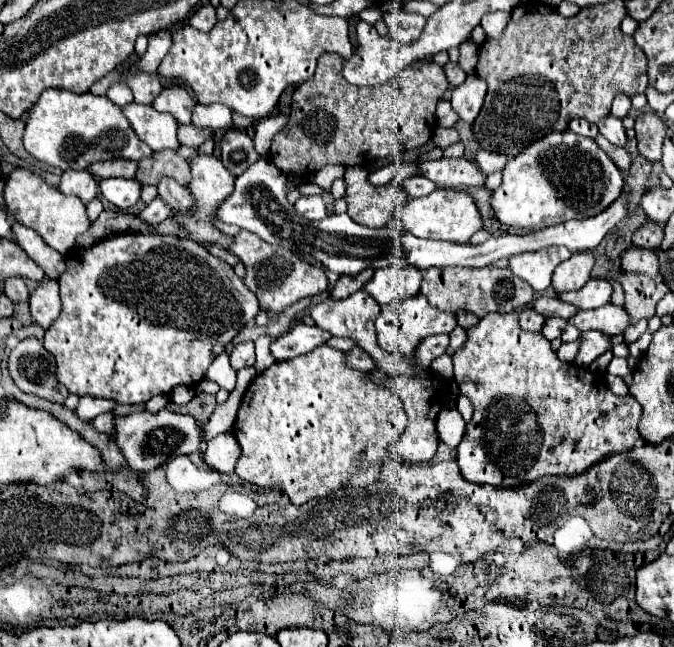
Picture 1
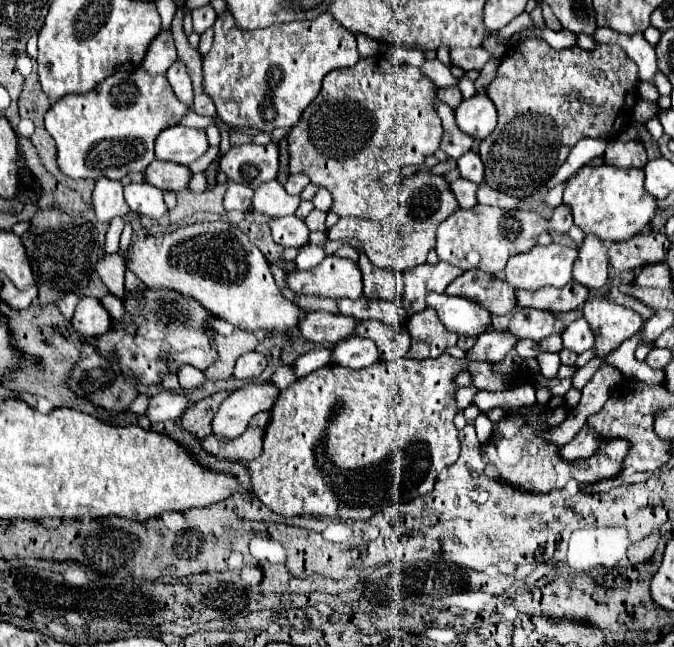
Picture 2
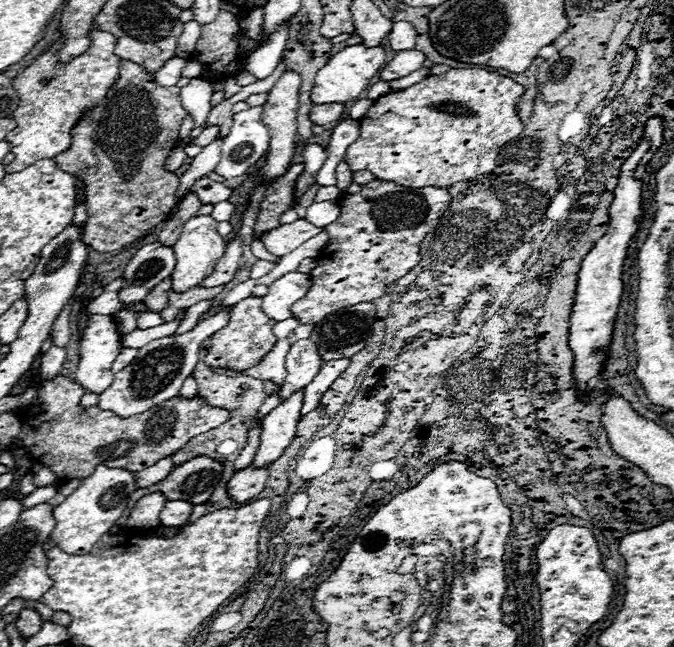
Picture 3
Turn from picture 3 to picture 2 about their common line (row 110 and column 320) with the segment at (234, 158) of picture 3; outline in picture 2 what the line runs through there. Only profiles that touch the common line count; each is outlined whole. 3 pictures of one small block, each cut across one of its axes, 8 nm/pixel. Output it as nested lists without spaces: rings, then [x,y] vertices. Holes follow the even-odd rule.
[[[308,242],[308,244],[304,244],[304,246],[298,248],[296,266],[298,266],[300,270],[314,268],[316,264],[320,264],[320,262],[324,260],[324,256],[326,256],[326,252],[324,252],[324,248],[322,248],[320,244],[312,244],[312,242]]]

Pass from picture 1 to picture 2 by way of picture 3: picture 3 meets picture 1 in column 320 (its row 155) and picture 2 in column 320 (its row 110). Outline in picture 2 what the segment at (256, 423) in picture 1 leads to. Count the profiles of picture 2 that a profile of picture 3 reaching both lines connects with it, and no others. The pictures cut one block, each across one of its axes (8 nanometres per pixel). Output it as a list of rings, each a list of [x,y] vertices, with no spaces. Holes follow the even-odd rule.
[[[494,328],[476,340],[466,360],[442,354],[426,360],[380,360],[378,364],[362,370],[328,364],[298,378],[294,384],[280,390],[270,408],[270,422],[264,430],[262,452],[258,458],[248,462],[248,476],[258,498],[282,516],[306,514],[342,520],[368,520],[392,504],[402,504],[416,496],[430,494],[440,470],[454,464],[460,456],[458,430],[452,422],[456,416],[454,376],[460,370],[466,370],[468,362],[500,362],[518,344],[518,340],[520,338],[510,330]],[[376,468],[382,468],[382,476],[376,476]]]

